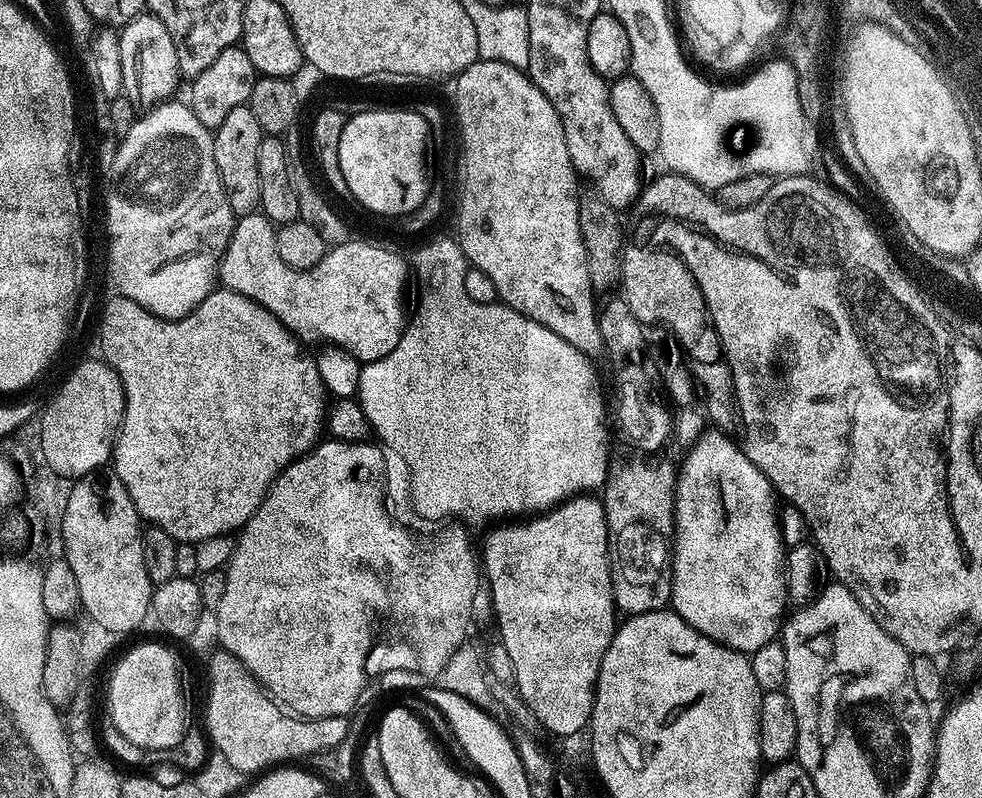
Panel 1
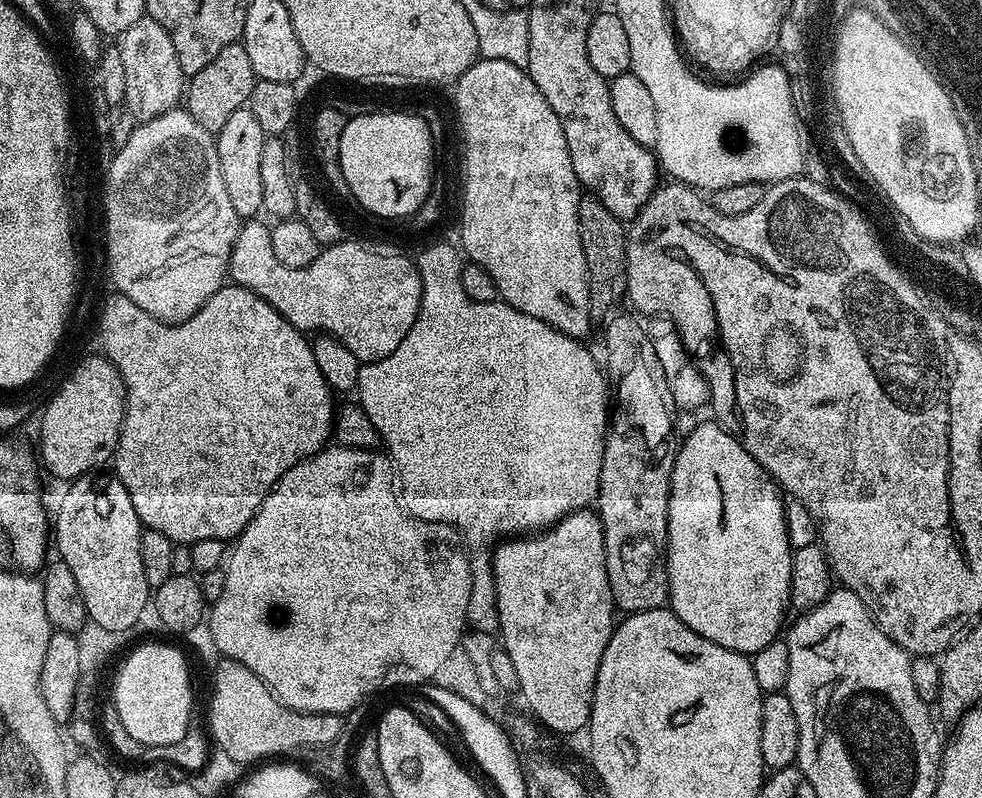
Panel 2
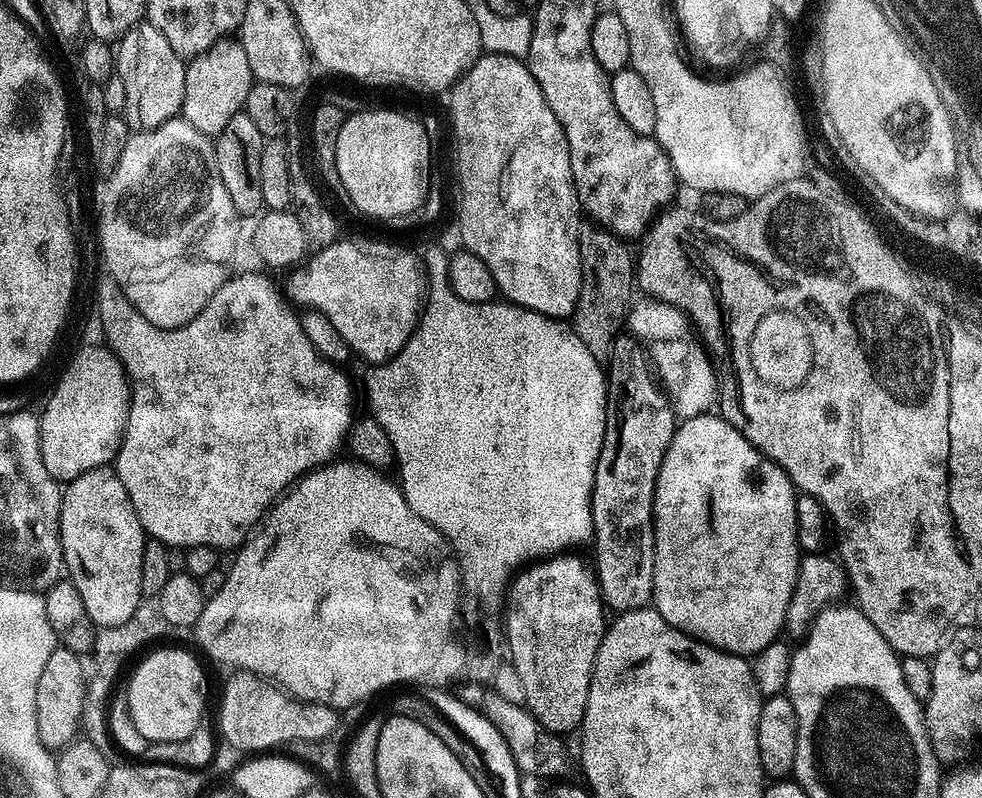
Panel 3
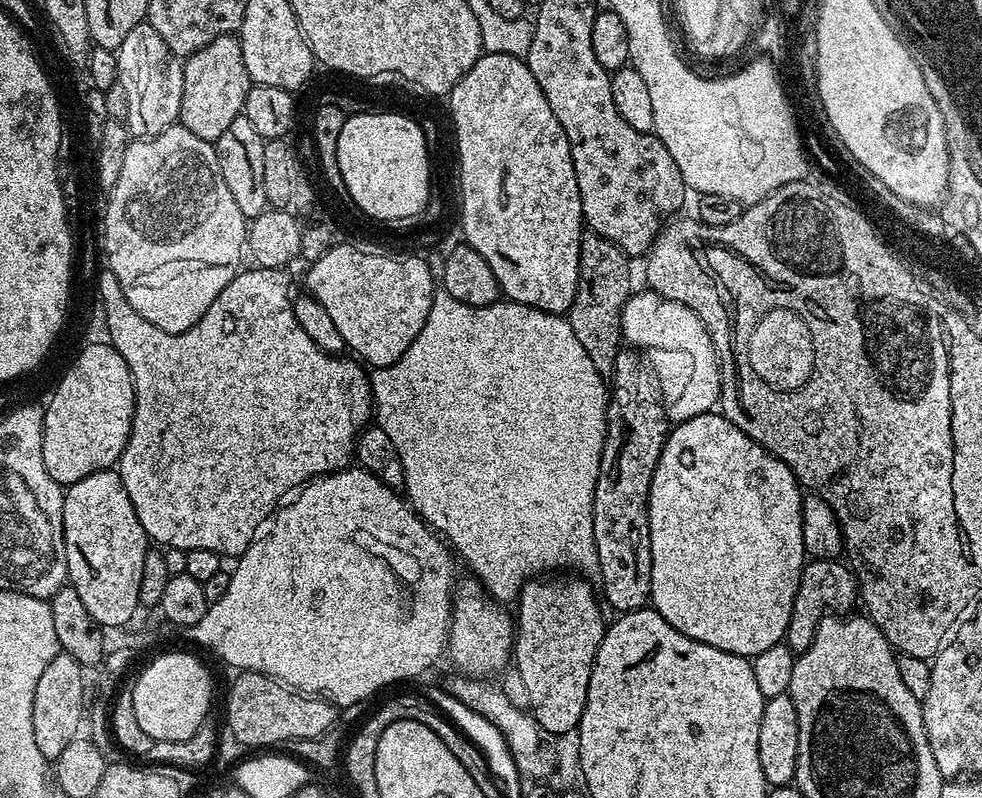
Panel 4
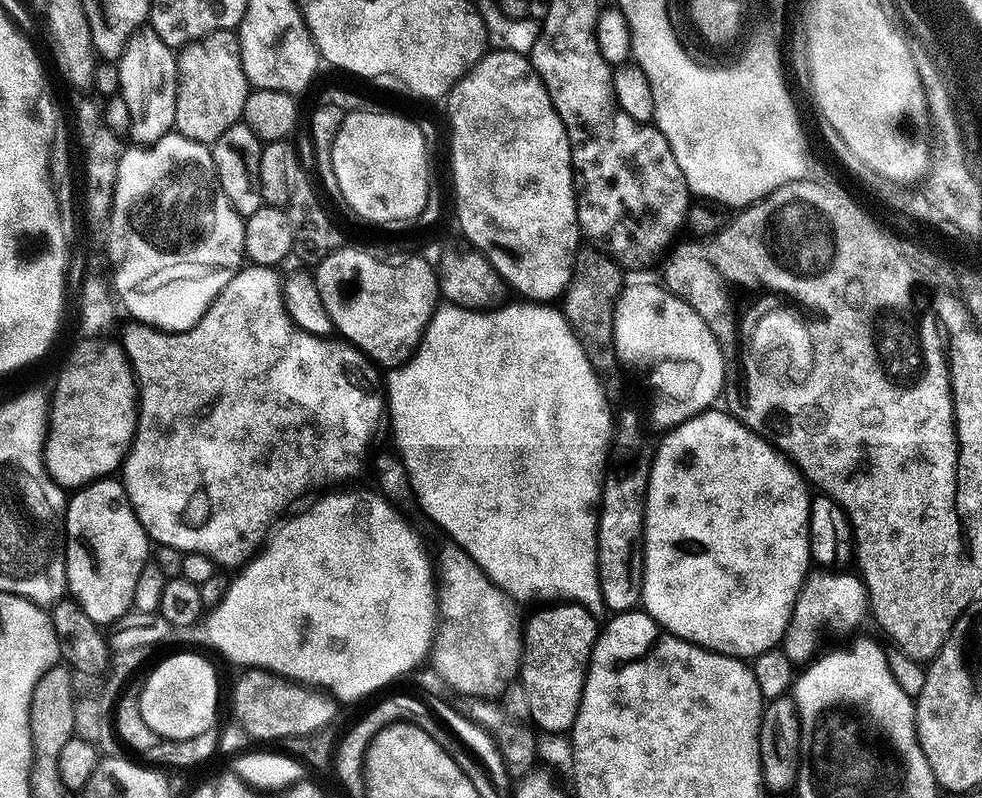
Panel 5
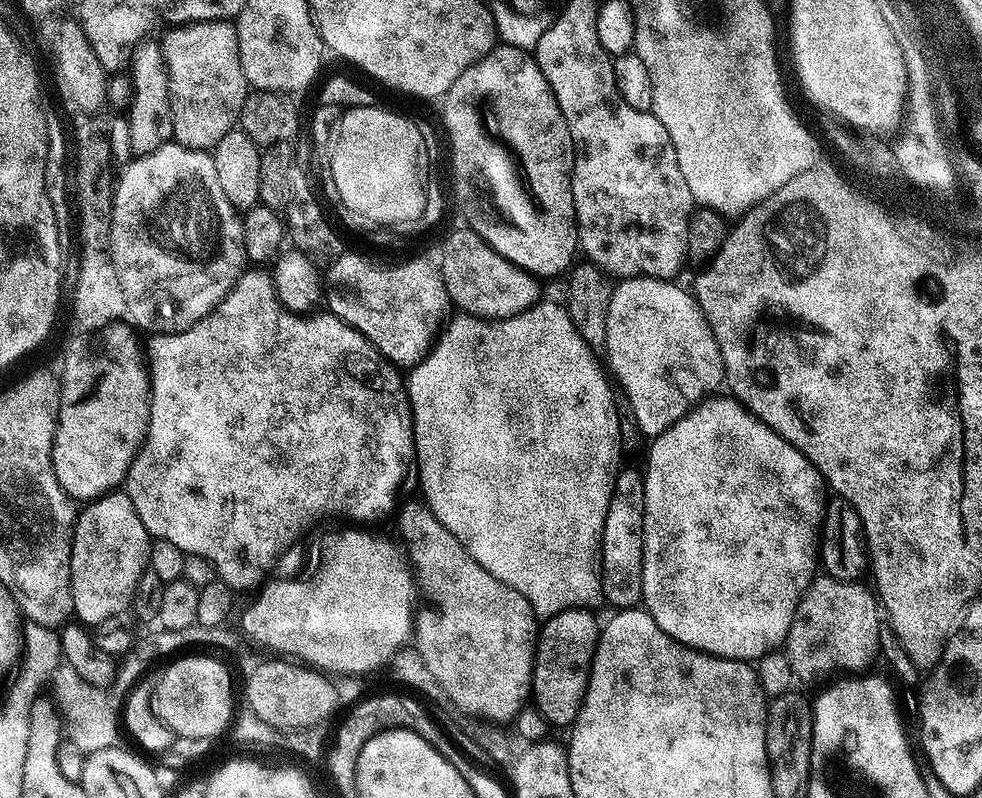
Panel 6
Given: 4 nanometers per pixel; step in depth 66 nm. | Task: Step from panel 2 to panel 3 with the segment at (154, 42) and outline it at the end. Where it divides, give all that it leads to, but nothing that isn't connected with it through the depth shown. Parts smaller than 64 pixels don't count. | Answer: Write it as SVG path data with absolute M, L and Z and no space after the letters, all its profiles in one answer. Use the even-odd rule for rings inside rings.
M147 22L134 25L120 37L114 55L115 75L125 86L125 106L122 115L128 121L132 132L153 132L158 126L181 115L186 64L178 54L174 54L170 42L162 38L162 34L154 25Z

